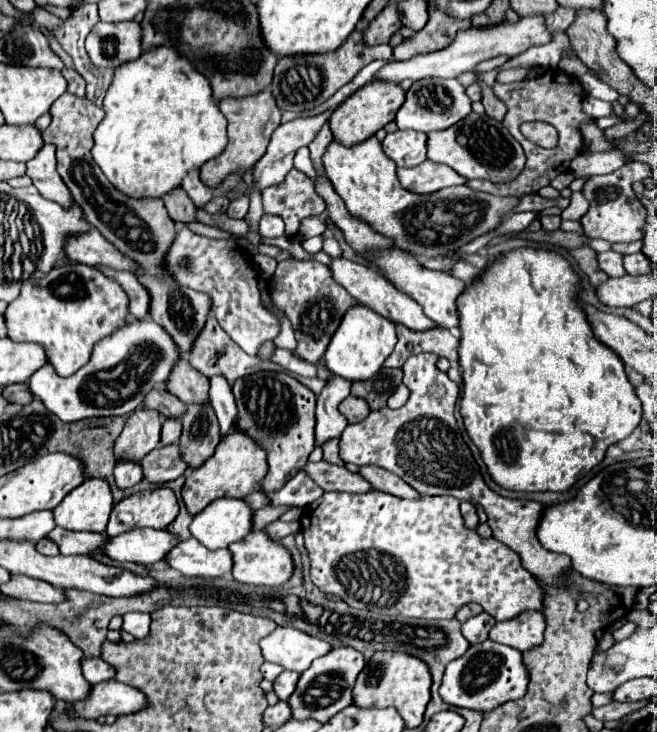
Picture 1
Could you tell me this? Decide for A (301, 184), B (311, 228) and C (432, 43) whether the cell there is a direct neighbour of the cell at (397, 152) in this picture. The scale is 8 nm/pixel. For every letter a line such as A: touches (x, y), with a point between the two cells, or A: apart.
A: apart
B: apart
C: apart

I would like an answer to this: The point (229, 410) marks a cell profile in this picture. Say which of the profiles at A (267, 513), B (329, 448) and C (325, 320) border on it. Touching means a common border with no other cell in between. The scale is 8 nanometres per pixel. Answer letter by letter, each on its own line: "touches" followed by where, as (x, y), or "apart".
A: apart
B: apart
C: apart

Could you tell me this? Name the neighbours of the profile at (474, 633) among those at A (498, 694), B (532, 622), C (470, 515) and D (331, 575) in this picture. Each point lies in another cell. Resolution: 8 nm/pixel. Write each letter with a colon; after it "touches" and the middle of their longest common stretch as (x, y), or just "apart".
A: touches (479, 642)
B: touches (491, 629)
C: apart
D: touches (490, 615)

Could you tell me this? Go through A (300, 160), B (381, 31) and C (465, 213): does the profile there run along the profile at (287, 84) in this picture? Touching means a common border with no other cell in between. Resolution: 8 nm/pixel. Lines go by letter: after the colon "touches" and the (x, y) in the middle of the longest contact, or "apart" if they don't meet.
A: apart
B: touches (368, 44)
C: apart

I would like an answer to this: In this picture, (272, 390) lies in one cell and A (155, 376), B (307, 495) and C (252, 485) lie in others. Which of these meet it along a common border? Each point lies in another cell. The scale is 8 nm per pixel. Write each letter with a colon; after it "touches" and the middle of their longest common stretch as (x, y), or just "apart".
A: apart
B: touches (285, 483)
C: touches (261, 448)

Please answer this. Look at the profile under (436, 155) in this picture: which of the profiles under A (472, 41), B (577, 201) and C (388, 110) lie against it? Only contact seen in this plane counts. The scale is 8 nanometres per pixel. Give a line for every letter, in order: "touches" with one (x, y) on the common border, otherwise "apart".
A: apart
B: apart
C: apart

